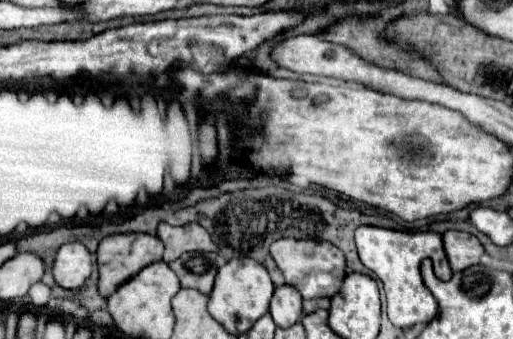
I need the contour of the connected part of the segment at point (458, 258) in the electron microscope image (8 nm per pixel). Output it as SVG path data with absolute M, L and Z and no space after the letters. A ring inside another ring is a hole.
M446 231L442 239L444 239L444 249L448 251L448 261L452 271L464 271L466 267L480 263L484 247L474 235L464 231Z

